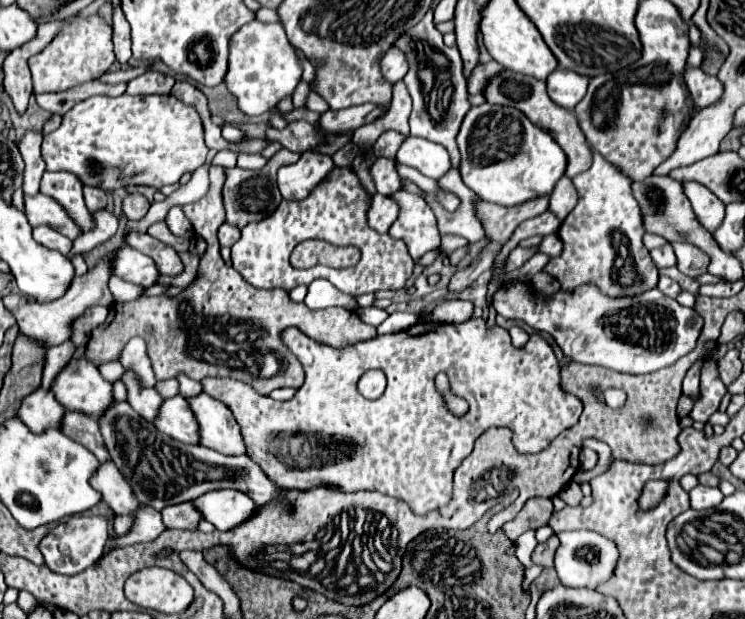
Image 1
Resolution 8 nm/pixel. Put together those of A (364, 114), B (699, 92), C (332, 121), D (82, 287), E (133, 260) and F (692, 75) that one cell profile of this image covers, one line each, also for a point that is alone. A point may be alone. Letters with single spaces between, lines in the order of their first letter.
A C
B F
D
E

